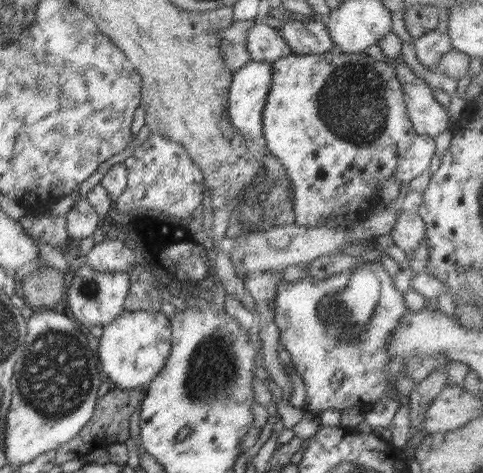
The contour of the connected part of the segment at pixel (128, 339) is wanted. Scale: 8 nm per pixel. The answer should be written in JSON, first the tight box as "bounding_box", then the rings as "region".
{"bounding_box":[94,311,171,390],"region":[[[162,311],[122,312],[104,327],[102,336],[94,342],[106,378],[122,390],[147,387],[170,354],[171,331],[171,320]]]}

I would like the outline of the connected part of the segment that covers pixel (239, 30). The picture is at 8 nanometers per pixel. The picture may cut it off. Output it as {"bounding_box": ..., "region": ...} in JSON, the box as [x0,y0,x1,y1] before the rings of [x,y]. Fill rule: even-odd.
{"bounding_box":[217,19,258,73],"region":[[[258,19],[238,20],[228,28],[222,29],[217,36],[222,38],[222,59],[230,73],[236,73],[246,63],[252,61],[248,46],[246,46],[246,32]]]}

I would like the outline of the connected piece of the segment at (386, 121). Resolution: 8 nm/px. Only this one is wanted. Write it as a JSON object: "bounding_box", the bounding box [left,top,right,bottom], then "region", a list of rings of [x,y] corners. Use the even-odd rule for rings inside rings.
{"bounding_box":[261,50,417,228],"region":[[[335,50],[323,53],[322,55],[293,54],[284,56],[284,58],[280,58],[280,60],[276,60],[276,62],[271,62],[271,64],[272,67],[274,67],[274,76],[272,76],[272,88],[270,88],[270,92],[268,92],[268,100],[266,100],[266,106],[264,106],[264,112],[262,112],[263,136],[261,140],[272,156],[278,158],[284,165],[288,175],[290,175],[292,179],[291,184],[294,186],[292,196],[295,224],[310,228],[349,227],[352,223],[357,223],[366,218],[366,216],[384,207],[381,203],[381,199],[376,195],[378,184],[380,184],[382,180],[396,179],[397,164],[405,155],[405,152],[417,135],[412,121],[410,121],[410,117],[408,117],[408,108],[406,107],[406,101],[404,101],[403,97],[404,91],[402,91],[402,83],[398,81],[396,68],[388,64],[388,62],[378,62],[378,60],[374,60],[374,58],[370,57],[365,52],[345,54]],[[362,202],[364,202],[364,208],[367,208],[367,210],[361,215],[358,215],[360,214]],[[350,211],[357,214],[353,222],[346,220],[346,214]]]}

